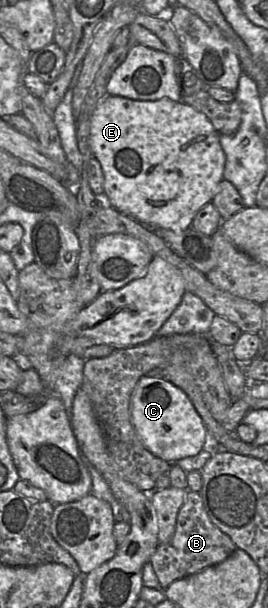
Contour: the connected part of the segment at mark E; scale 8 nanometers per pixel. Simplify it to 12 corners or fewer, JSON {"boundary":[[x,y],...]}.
{"boundary":[[106,95],[90,145],[107,203],[192,227],[224,179],[220,133],[169,98]]}

